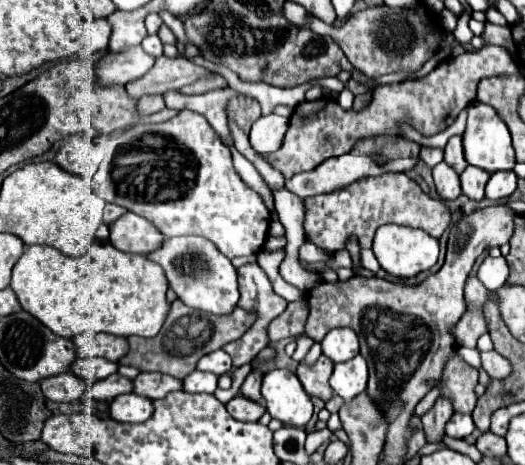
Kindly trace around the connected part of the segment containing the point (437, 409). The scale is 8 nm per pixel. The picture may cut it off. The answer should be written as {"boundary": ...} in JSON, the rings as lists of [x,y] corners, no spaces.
{"boundary":[[[438,398],[436,404],[432,406],[432,410],[428,410],[424,416],[422,416],[422,426],[424,426],[424,432],[426,432],[426,442],[442,442],[442,436],[444,436],[444,426],[446,422],[450,420],[452,416],[452,404],[450,400],[446,398]]]}

